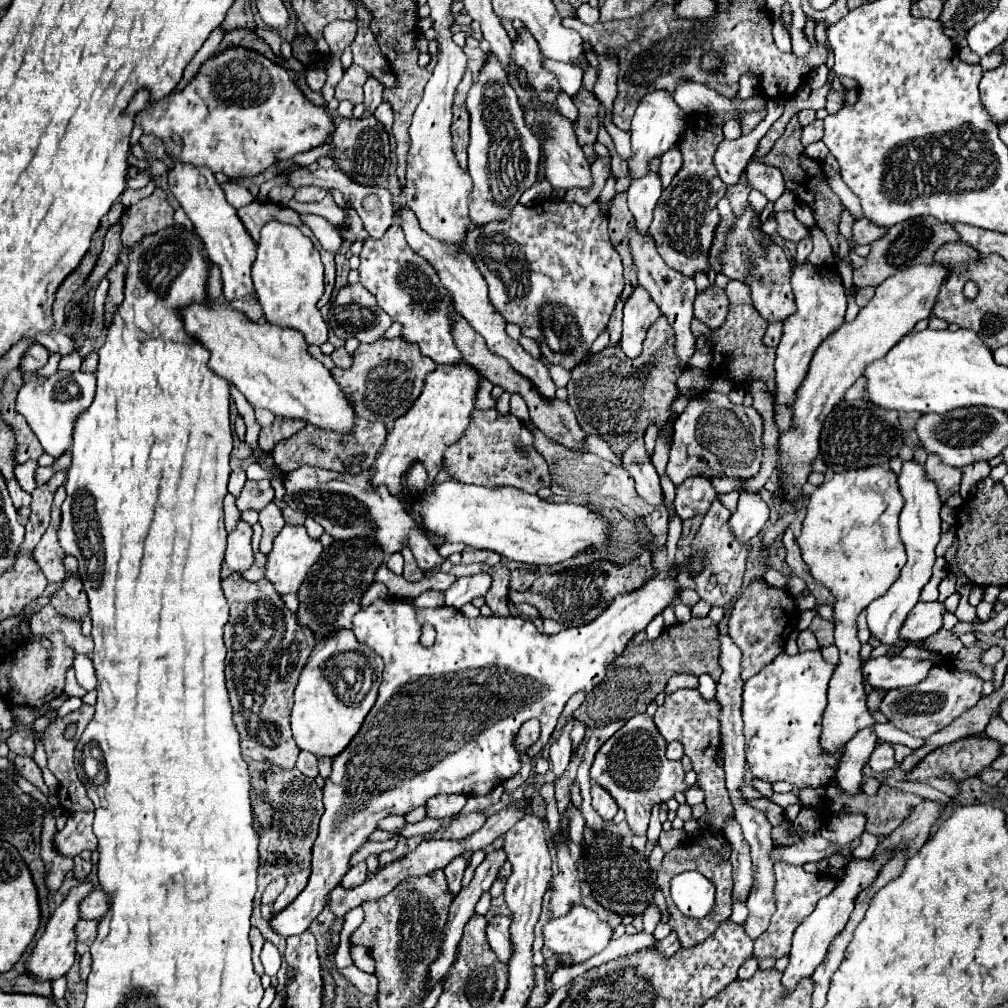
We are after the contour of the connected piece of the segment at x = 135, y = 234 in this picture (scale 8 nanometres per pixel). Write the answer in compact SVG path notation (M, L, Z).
M155 188L153 194L145 200L139 200L133 204L129 210L123 212L123 244L125 246L135 246L139 244L145 236L155 234L163 228L171 228L173 222L173 206L167 200L167 192L163 188Z

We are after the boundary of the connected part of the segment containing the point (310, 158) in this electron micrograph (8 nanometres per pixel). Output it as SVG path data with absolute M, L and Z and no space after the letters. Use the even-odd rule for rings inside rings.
M325 144L325 146L319 146L319 148L315 148L315 150L309 150L309 152L303 152L303 154L297 154L297 156L293 158L293 162L299 164L299 166L313 164L313 162L317 162L317 158L323 156L323 154L331 154L331 144Z

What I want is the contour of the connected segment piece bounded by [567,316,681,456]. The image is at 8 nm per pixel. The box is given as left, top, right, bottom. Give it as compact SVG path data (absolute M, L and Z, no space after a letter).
M661 316L647 332L643 354L639 358L627 358L619 346L605 348L571 370L567 384L567 402L573 408L577 422L585 434L601 436L611 450L619 456L639 436L645 434L647 426L655 422L661 426L669 418L669 408L675 400L677 378L677 356L673 350L673 328L667 318Z

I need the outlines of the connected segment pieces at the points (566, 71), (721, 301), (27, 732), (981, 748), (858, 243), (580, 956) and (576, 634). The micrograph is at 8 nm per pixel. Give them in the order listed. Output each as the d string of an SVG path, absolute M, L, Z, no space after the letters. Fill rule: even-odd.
M545 58L545 66L557 74L559 84L563 88L563 92L567 92L571 98L575 98L581 90L581 78L583 78L583 70L571 64L563 64L563 62L555 62Z
M709 286L703 294L697 294L695 298L695 318L705 322L705 326L711 326L717 330L723 326L725 316L727 316L727 294L719 290L717 286Z
M25 728L25 730L15 730L11 732L11 736L7 738L7 746L13 754L21 754L21 756L33 756L35 750L35 742L33 742L33 730Z
M979 734L975 738L965 738L959 740L955 744L947 744L941 748L935 748L931 754L927 754L927 758L923 758L903 780L907 782L927 782L929 778L943 778L943 776L951 776L955 782L963 782L971 776L977 776L983 768L991 766L991 762L999 756L999 742L987 738L985 734Z
M867 218L857 220L855 226L853 226L854 252L859 256L866 257L865 254L868 254L869 244L873 240L879 240L883 234L887 234L887 230L883 230L883 226L871 224L871 222L867 222Z
M575 906L567 916L547 922L543 926L543 938L549 950L567 954L573 958L573 964L577 964L589 960L607 946L611 928L597 916L597 912L585 906Z
M697 554L695 558L691 558L687 564L677 564L675 568L669 568L667 572L655 572L655 578L651 578L643 588L635 590L635 592L629 592L629 594L623 594L619 598L615 598L615 602L599 616L595 618L593 622L585 624L585 626L579 626L579 628L567 628L567 630L561 630L559 634L555 636L545 636L541 632L537 632L535 624L525 618L525 616L477 616L477 618L465 618L459 610L455 608L449 608L449 606L443 606L443 608L435 608L435 610L417 610L411 606L409 600L377 600L373 602L369 608L363 608L359 610L359 614L355 614L353 618L353 632L357 636L357 640L361 644L367 644L369 648L373 648L385 662L385 670L383 670L383 682L381 682L381 688L379 688L379 698L375 702L375 706L371 708L371 712L367 714L359 734L351 740L351 744L333 760L333 772L331 776L325 780L325 788L323 788L323 802L325 802L325 814L321 818L321 824L319 824L319 836L315 840L315 846L313 846L313 864L311 864L311 878L309 878L309 884L307 888L291 902L291 906L283 908L281 912L277 914L271 914L269 918L269 926L275 934L283 936L283 938L289 938L289 936L295 936L295 934L303 934L309 924L317 918L317 914L325 908L327 904L327 898L329 898L329 892L341 882L341 878L345 876L345 872L349 870L349 858L351 854L369 838L369 834L373 830L377 830L377 822L389 814L405 814L407 810L411 808L417 808L417 806L425 806L425 802L431 798L431 796L437 796L437 794L465 794L465 796L483 796L487 794L491 788L495 788L497 784L505 782L507 778L511 778L519 768L521 768L521 754L515 750L513 746L513 738L515 738L515 732L519 730L519 726L529 720L529 718L537 718L541 722L541 736L537 740L537 744L533 748L529 748L529 756L535 758L543 746L549 742L551 738L551 732L555 730L557 726L557 720L567 704L567 700L577 694L577 692L591 692L595 686L599 686L599 682L605 678L605 672L609 668L609 664L625 650L627 642L641 630L647 628L647 622L651 622L651 618L655 618L655 614L663 614L665 608L673 606L673 600L675 600L675 594L679 594L681 586L677 584L677 576L679 572L689 572L689 574L697 574L703 564L701 564L701 558L703 554ZM423 624L431 624L437 632L435 636L435 642L425 648L421 642L419 642L419 636L421 636L421 626Z

